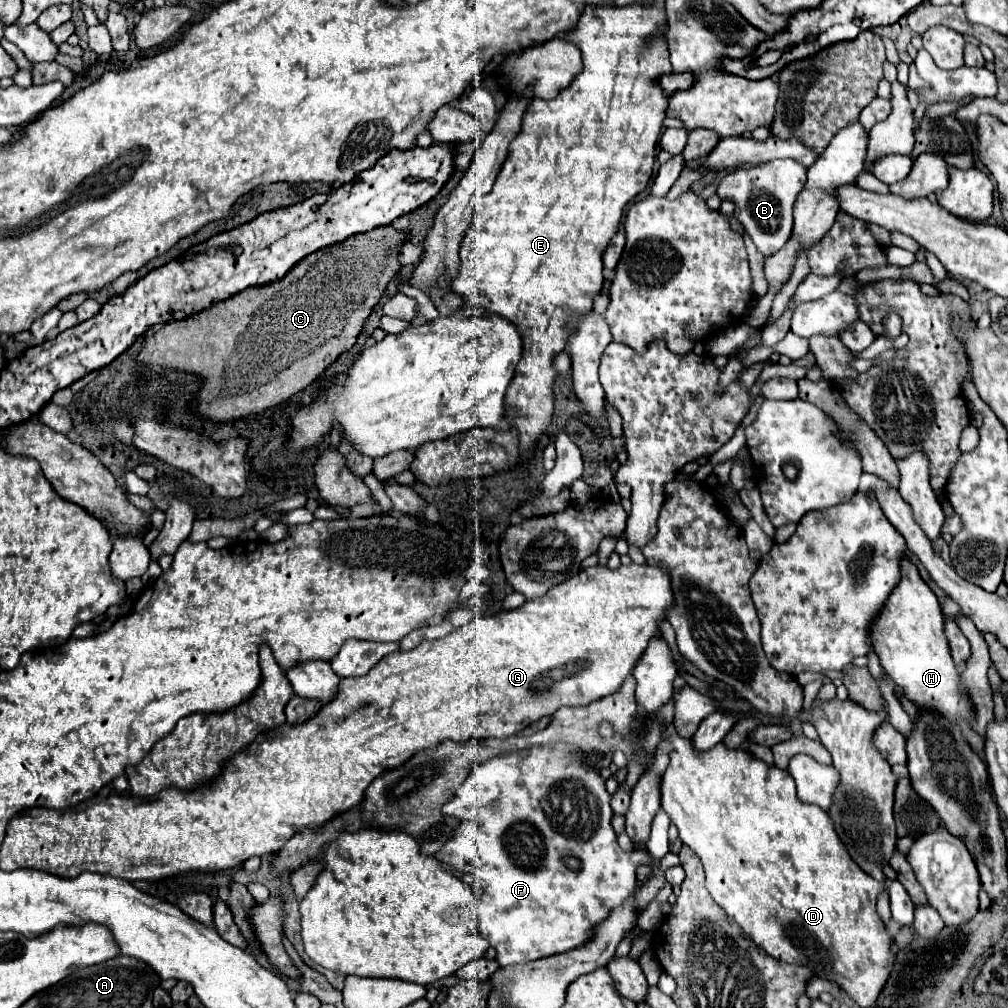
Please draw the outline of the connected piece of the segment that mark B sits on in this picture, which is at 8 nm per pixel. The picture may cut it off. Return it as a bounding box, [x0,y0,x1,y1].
[718,159,806,255]

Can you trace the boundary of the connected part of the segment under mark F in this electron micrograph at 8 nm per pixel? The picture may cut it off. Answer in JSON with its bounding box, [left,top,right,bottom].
[432,743,680,965]

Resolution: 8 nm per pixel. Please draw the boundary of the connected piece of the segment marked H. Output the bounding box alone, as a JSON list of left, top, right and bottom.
[870,559,974,721]

